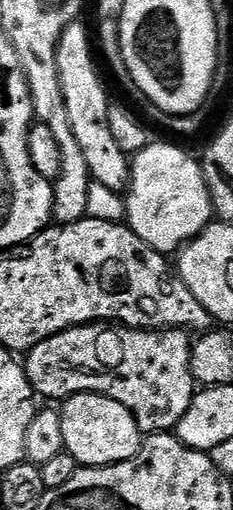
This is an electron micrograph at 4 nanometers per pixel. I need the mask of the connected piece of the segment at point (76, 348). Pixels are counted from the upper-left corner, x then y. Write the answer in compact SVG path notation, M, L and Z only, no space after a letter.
M85 323L34 345L31 351L27 352L23 365L33 392L41 400L44 398L63 401L72 395L105 395L118 401L118 405L126 405L138 429L145 436L159 435L175 429L178 421L182 421L186 409L190 409L190 401L196 396L198 384L190 373L192 345L189 332L183 329L139 331L136 327Z

